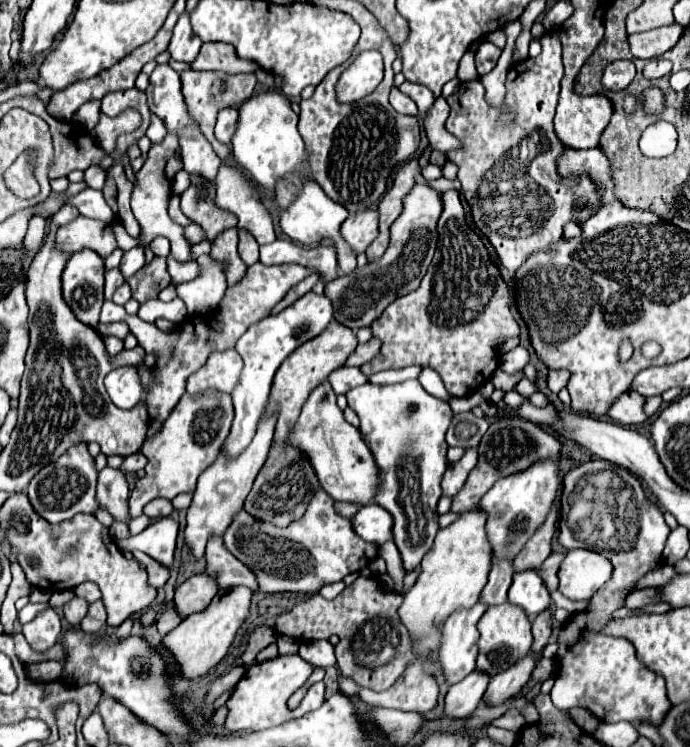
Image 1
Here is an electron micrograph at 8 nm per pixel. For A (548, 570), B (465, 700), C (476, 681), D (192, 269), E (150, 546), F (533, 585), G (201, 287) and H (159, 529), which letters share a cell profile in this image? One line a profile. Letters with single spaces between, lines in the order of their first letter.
A
B C
D
E H
F
G

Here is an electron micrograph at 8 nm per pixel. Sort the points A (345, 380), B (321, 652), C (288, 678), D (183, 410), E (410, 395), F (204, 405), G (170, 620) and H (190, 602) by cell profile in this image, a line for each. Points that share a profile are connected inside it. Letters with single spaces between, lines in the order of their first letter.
A
B
C
D F
E
G
H

